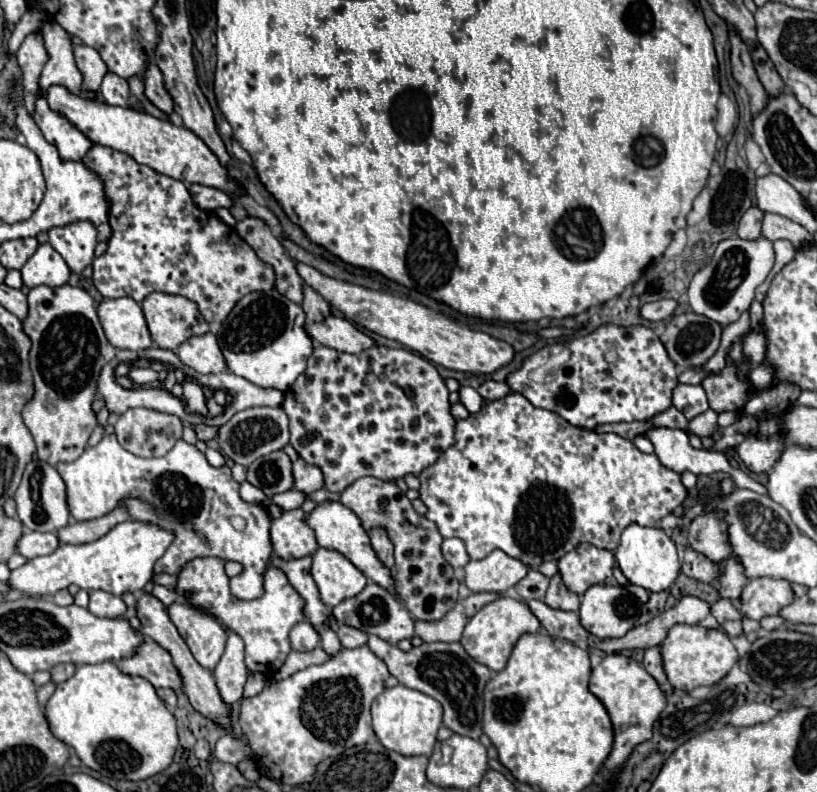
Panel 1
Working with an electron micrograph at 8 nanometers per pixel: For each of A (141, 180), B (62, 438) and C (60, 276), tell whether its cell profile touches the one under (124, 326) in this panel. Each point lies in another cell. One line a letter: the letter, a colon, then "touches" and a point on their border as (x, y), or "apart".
A: touches (122, 296)
B: touches (103, 329)
C: apart

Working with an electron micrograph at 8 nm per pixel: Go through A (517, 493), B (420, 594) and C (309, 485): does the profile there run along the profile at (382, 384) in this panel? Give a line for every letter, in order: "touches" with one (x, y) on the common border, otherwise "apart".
A: touches (443, 451)
B: touches (367, 475)
C: touches (317, 466)

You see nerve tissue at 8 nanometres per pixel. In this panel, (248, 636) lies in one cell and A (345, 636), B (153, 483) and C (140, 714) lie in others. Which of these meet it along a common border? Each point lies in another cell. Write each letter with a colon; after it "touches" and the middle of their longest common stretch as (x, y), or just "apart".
A: apart
B: touches (249, 599)
C: apart

